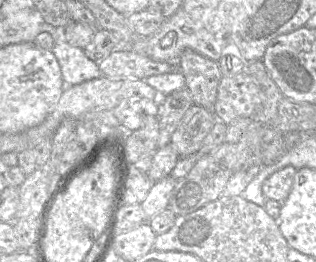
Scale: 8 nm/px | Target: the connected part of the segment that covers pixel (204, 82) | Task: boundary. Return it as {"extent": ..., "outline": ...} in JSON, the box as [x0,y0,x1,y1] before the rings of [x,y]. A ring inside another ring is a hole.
{"extent":[177,48,222,111],"outline":[[[187,48],[177,59],[177,69],[185,78],[193,104],[213,111],[222,74],[219,65],[196,51]]]}

